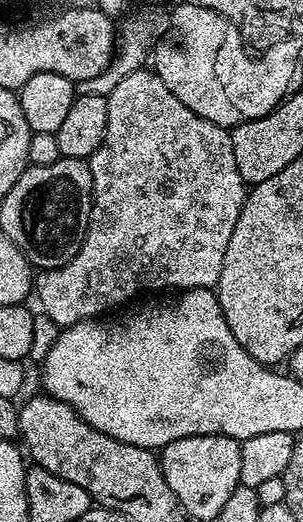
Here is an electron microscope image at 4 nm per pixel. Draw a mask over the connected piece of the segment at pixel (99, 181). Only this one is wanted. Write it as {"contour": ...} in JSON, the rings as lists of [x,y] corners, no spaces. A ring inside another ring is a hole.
{"contour":[[[141,69],[130,73],[130,77],[118,81],[114,89],[108,94],[108,108],[110,118],[106,121],[106,137],[102,137],[102,145],[87,160],[88,168],[92,174],[92,190],[94,202],[90,221],[86,229],[86,237],[82,241],[82,249],[78,249],[69,263],[56,267],[52,271],[40,271],[34,279],[34,295],[40,298],[39,310],[50,317],[57,327],[73,327],[75,323],[81,323],[87,319],[99,319],[111,307],[123,308],[127,299],[140,295],[143,291],[172,291],[171,293],[183,293],[202,289],[203,287],[215,288],[218,277],[222,273],[222,265],[226,261],[226,245],[230,245],[230,233],[234,233],[234,225],[238,225],[238,213],[242,213],[242,205],[246,194],[246,184],[238,173],[238,165],[234,165],[234,145],[227,127],[214,125],[214,121],[206,121],[206,117],[198,117],[194,109],[186,109],[170,89],[166,89],[162,77],[158,77],[155,70]]]}

